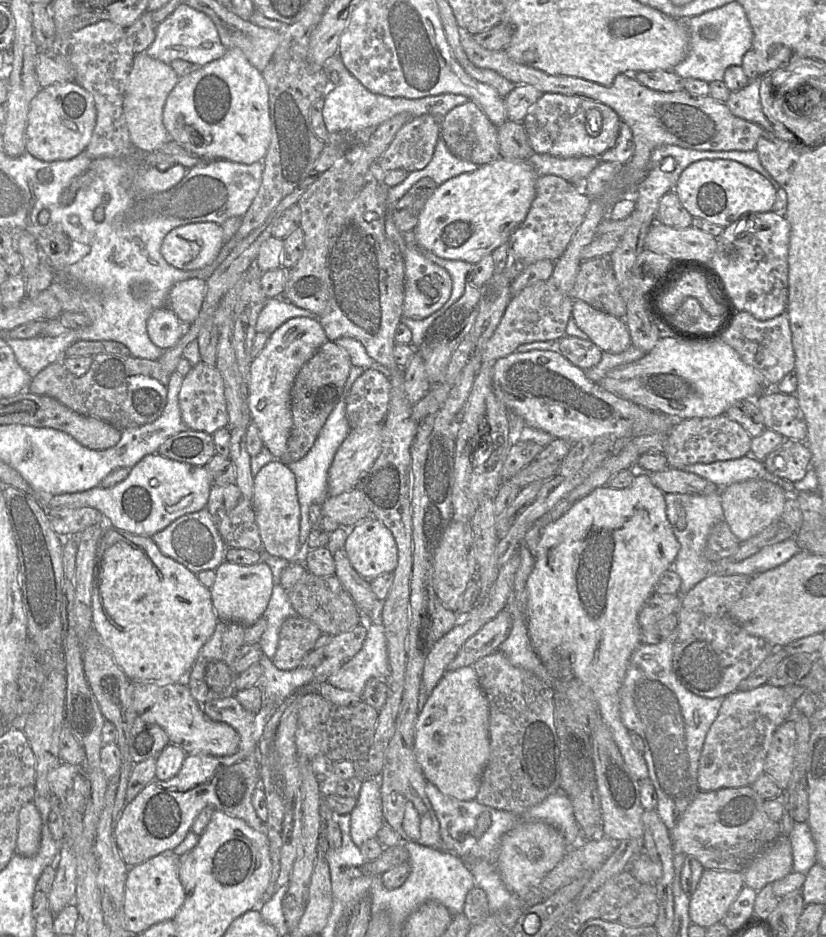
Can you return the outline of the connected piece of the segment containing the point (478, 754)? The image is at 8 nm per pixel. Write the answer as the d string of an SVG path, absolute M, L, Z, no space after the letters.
M472 666L446 671L415 720L414 752L426 782L461 801L475 799L490 755L489 705Z

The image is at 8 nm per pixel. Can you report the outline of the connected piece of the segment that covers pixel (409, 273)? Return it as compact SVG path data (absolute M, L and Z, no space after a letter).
M406 247L403 252L404 261L404 297L402 316L414 320L421 320L438 309L448 300L452 280L449 273L441 266L423 256L418 247Z

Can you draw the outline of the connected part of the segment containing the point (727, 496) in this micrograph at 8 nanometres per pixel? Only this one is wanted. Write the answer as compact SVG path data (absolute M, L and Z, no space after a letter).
M748 480L731 484L720 492L724 520L739 544L754 537L773 522L781 519L788 497L784 489L767 480Z

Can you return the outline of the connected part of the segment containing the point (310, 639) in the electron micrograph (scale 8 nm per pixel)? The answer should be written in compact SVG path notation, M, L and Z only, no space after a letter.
M295 615L287 618L280 629L273 665L279 670L292 670L314 648L321 631L311 621Z

